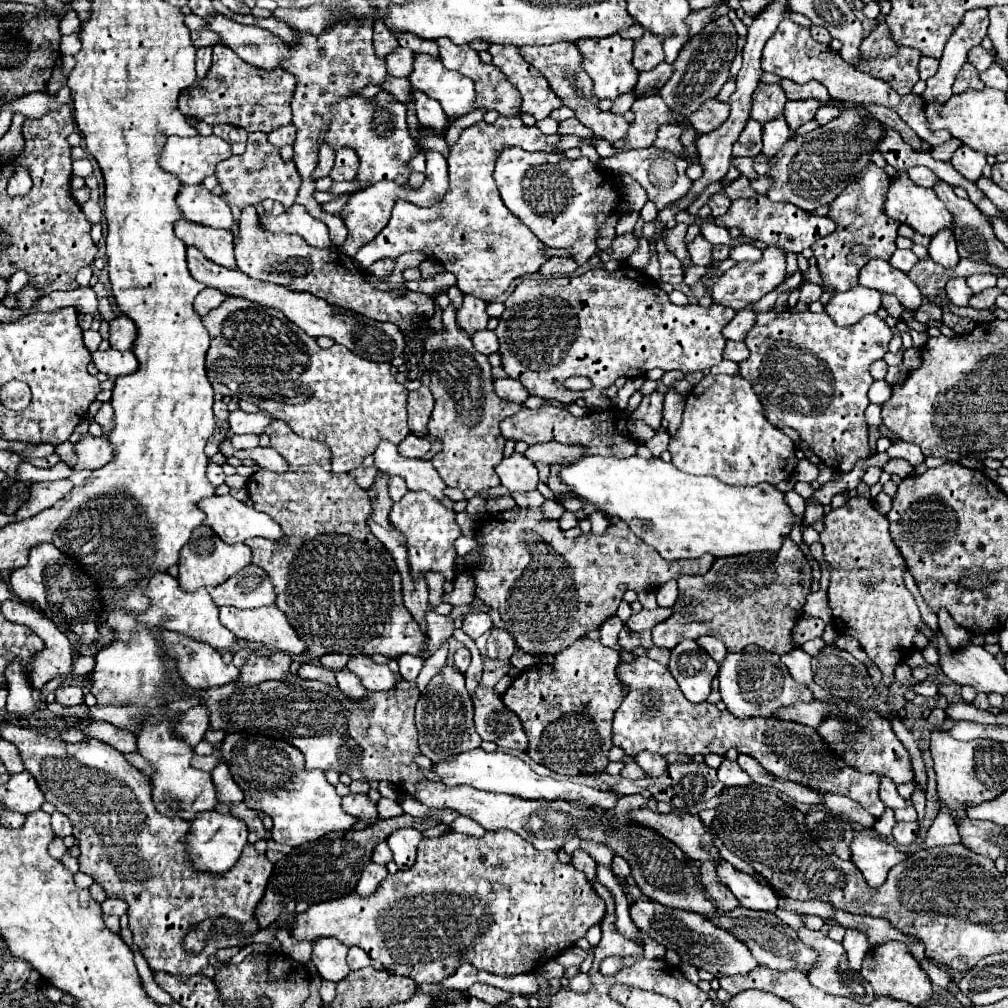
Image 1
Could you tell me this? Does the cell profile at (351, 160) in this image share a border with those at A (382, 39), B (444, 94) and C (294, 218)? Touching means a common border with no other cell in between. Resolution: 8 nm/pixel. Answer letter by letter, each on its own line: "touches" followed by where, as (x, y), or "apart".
A: apart
B: apart
C: apart

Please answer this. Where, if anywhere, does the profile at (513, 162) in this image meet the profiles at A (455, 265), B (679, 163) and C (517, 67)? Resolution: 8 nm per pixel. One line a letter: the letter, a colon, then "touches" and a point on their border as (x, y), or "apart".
A: touches (501, 196)
B: touches (609, 170)
C: apart

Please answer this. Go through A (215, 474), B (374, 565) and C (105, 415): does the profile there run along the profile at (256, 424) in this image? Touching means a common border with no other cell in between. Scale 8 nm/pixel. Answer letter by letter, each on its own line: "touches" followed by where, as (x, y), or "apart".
A: apart
B: touches (267, 426)
C: apart

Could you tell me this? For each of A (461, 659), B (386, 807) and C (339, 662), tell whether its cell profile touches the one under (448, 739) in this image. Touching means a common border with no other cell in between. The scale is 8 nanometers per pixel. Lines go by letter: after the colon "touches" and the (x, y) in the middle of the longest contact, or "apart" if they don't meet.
A: touches (458, 669)
B: apart
C: apart

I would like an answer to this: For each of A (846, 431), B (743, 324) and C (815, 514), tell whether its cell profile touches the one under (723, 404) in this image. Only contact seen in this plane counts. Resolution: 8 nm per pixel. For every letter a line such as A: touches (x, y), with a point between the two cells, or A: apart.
A: touches (757, 397)
B: apart
C: apart

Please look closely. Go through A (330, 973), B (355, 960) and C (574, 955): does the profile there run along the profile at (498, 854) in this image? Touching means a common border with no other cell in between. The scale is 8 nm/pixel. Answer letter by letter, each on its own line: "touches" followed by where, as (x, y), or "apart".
A: touches (334, 938)
B: touches (363, 950)
C: touches (564, 951)

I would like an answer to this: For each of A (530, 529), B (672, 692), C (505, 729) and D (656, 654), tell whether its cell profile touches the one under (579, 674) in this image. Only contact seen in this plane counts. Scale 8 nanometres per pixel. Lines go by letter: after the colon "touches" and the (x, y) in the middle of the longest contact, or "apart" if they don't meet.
A: touches (570, 645)
B: touches (613, 718)
C: touches (519, 720)
D: apart

